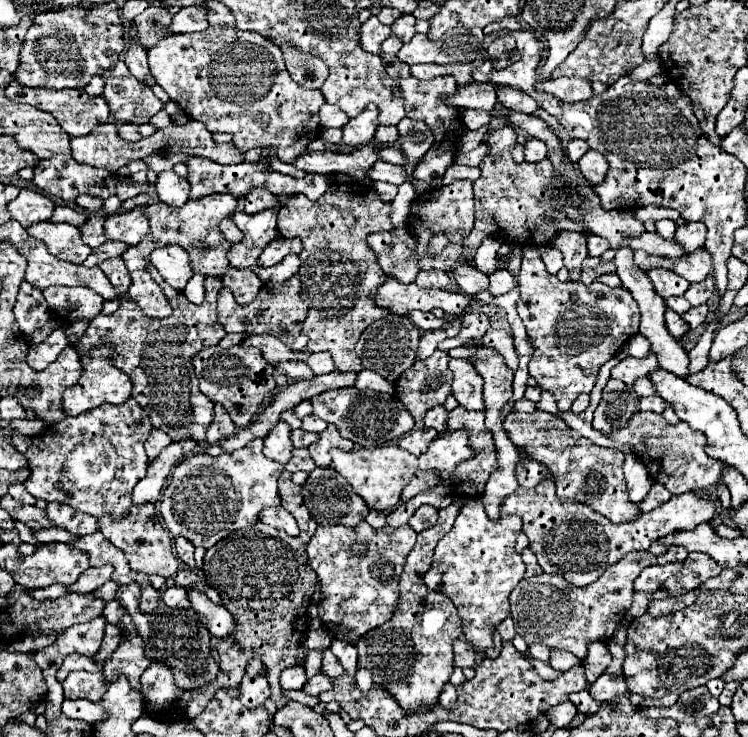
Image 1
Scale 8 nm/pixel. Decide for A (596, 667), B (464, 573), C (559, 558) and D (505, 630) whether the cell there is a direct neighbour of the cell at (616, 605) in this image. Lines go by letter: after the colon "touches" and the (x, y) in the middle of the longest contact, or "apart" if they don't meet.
A: touches (587, 646)
B: touches (509, 596)
C: touches (598, 577)
D: touches (513, 623)

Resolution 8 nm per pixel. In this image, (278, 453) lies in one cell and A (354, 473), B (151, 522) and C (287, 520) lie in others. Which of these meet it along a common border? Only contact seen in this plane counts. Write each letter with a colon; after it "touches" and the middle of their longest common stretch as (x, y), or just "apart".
A: apart
B: apart
C: apart

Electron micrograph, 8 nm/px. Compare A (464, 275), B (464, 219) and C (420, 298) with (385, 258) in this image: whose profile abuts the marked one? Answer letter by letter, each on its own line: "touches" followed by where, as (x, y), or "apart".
A: apart
B: touches (416, 246)
C: touches (399, 280)

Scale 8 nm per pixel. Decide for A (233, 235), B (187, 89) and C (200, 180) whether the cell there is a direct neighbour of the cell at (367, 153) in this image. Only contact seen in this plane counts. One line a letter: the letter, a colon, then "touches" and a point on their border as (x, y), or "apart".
A: apart
B: touches (298, 154)
C: touches (317, 173)

